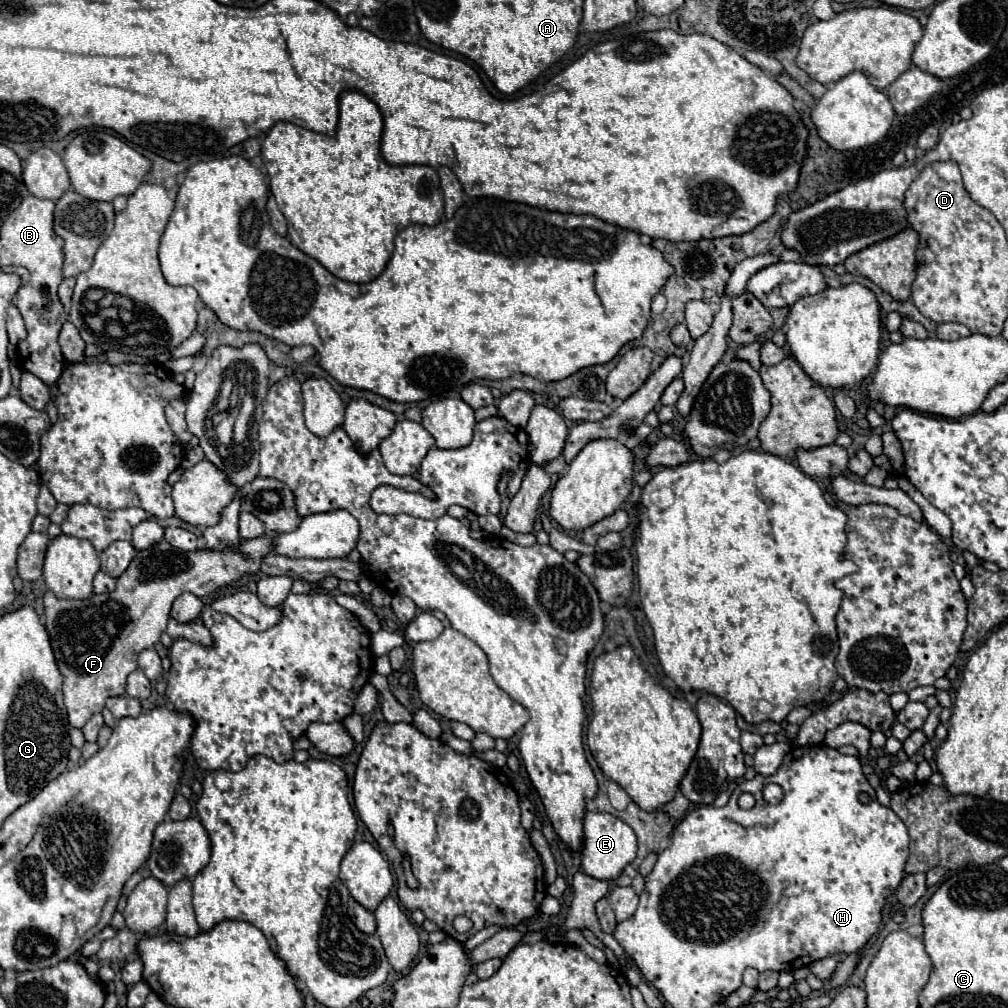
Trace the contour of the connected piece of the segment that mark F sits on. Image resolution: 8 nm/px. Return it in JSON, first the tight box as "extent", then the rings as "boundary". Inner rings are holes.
{"extent":[43,535,271,727],"boundary":[[[271,535],[257,537],[253,541],[241,541],[241,553],[237,553],[233,549],[229,549],[225,553],[217,553],[217,551],[209,551],[209,549],[185,553],[185,551],[173,549],[167,541],[161,541],[155,547],[139,551],[133,557],[127,571],[117,579],[117,589],[109,595],[93,595],[91,601],[89,599],[75,601],[75,599],[59,599],[59,597],[55,597],[55,593],[47,591],[43,597],[45,617],[47,617],[45,627],[51,637],[51,647],[55,653],[57,667],[65,679],[63,697],[65,697],[65,707],[69,713],[69,723],[73,727],[83,727],[85,721],[93,713],[101,713],[107,697],[125,693],[127,675],[137,669],[137,655],[143,649],[149,649],[159,641],[161,633],[167,627],[171,603],[175,601],[175,597],[179,597],[183,591],[191,591],[197,597],[205,597],[205,595],[211,595],[213,591],[229,585],[231,581],[237,581],[245,573],[255,575],[257,557],[263,557],[265,553],[271,551],[269,537]]]}

